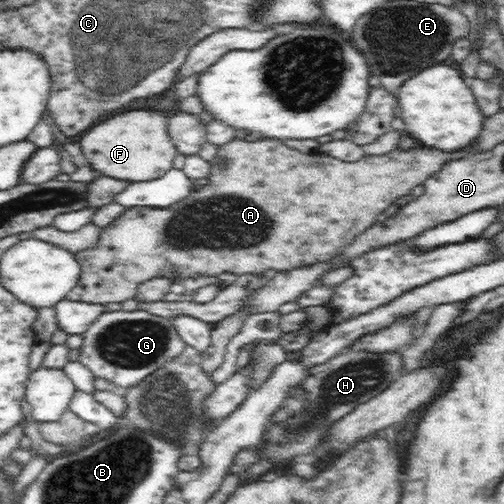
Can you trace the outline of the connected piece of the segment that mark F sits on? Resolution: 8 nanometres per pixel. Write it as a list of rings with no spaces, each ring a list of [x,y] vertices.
[[[132,110],[116,114],[86,130],[79,142],[82,153],[88,164],[106,177],[132,182],[160,178],[173,169],[174,158],[180,154],[168,132],[171,114],[156,110]]]

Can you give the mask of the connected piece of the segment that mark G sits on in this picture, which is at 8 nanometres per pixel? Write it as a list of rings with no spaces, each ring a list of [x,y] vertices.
[[[138,309],[102,313],[81,336],[83,343],[79,347],[78,360],[92,371],[95,378],[105,379],[119,392],[140,384],[140,380],[152,374],[166,360],[180,356],[186,345],[169,319]]]

